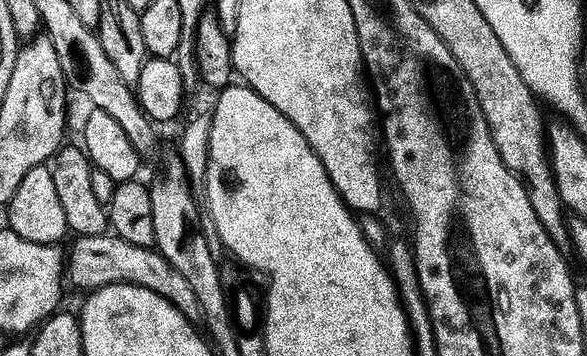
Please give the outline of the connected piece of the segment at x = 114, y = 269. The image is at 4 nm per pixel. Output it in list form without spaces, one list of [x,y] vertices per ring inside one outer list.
[[[113,235],[78,237],[74,242],[74,250],[70,249],[68,253],[68,281],[71,286],[74,284],[78,289],[93,291],[107,289],[110,285],[139,285],[141,289],[168,299],[168,303],[172,303],[172,307],[176,307],[176,311],[184,314],[195,327],[203,324],[200,299],[196,299],[188,279],[184,279],[184,275],[180,275],[180,271],[176,271],[176,267],[172,267],[157,248],[136,247]]]

